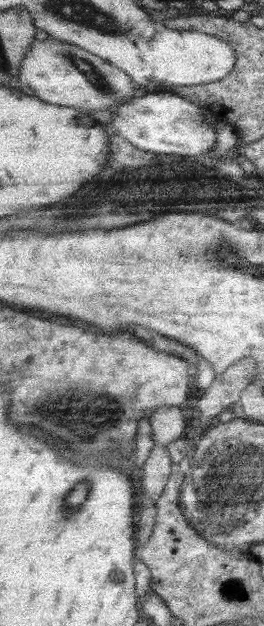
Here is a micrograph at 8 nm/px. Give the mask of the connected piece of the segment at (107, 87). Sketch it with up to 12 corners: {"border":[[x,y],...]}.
{"border":[[55,37],[18,79],[39,99],[113,111],[138,86],[121,67]]}

